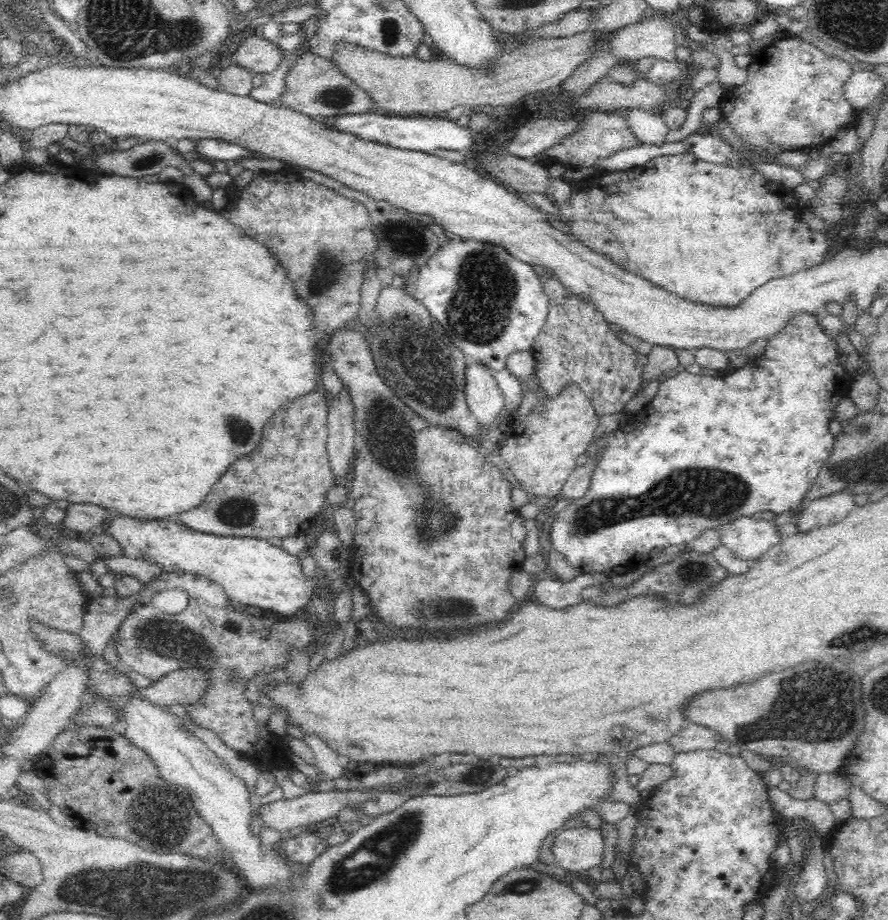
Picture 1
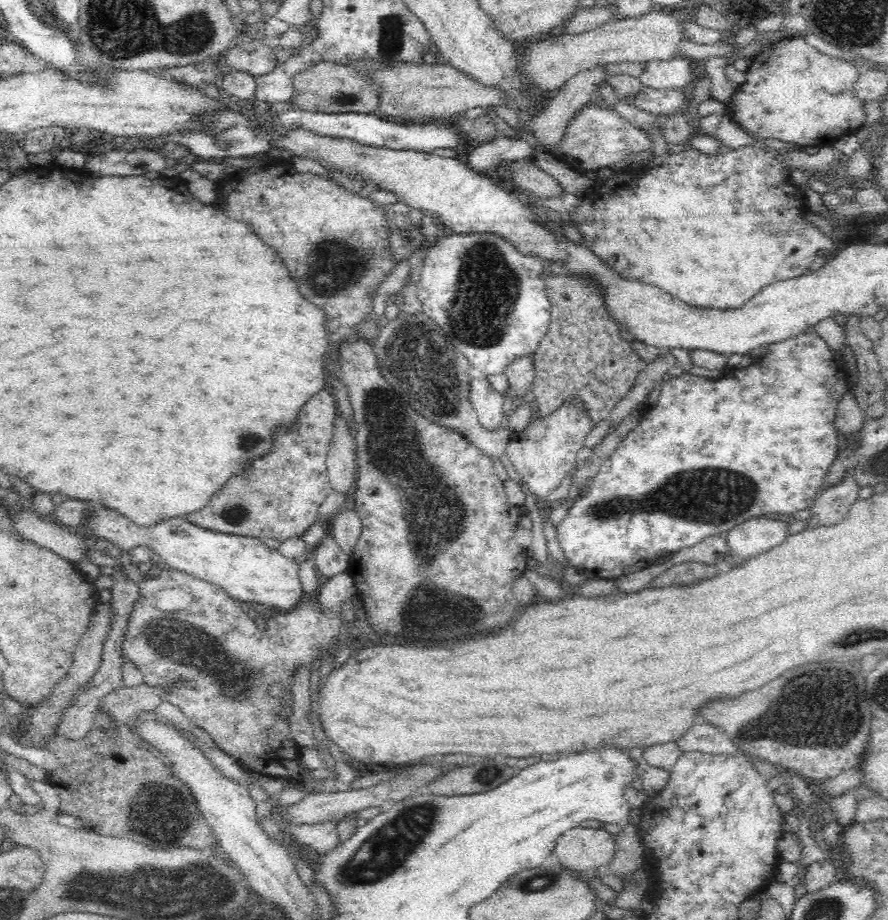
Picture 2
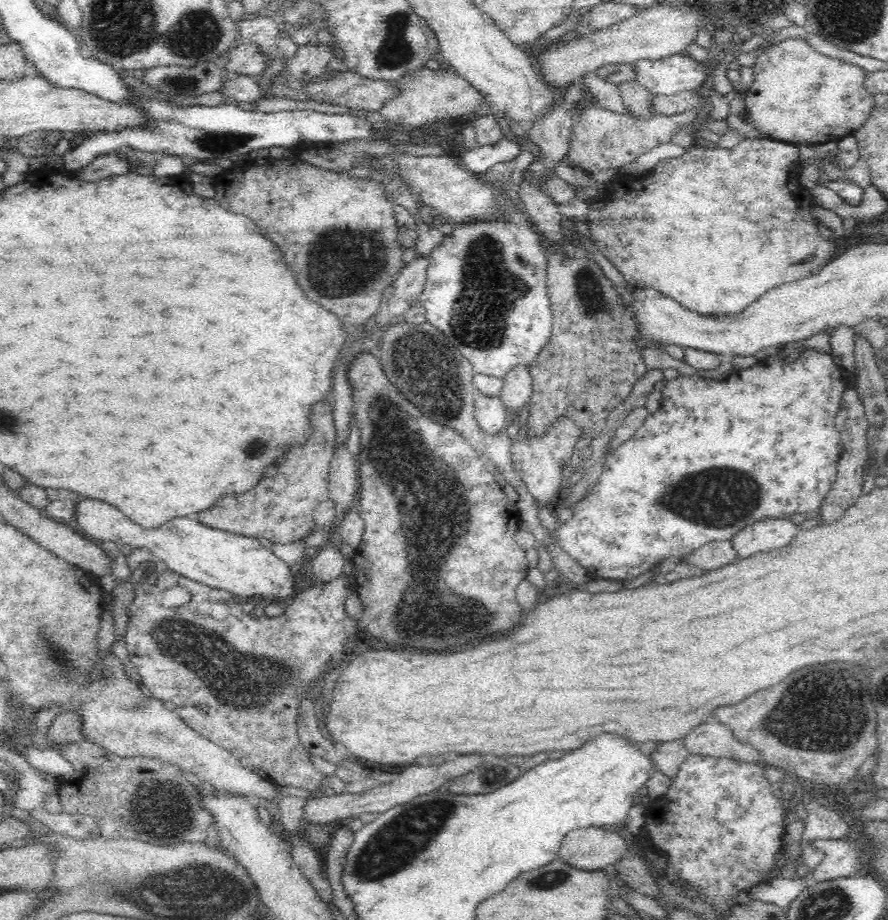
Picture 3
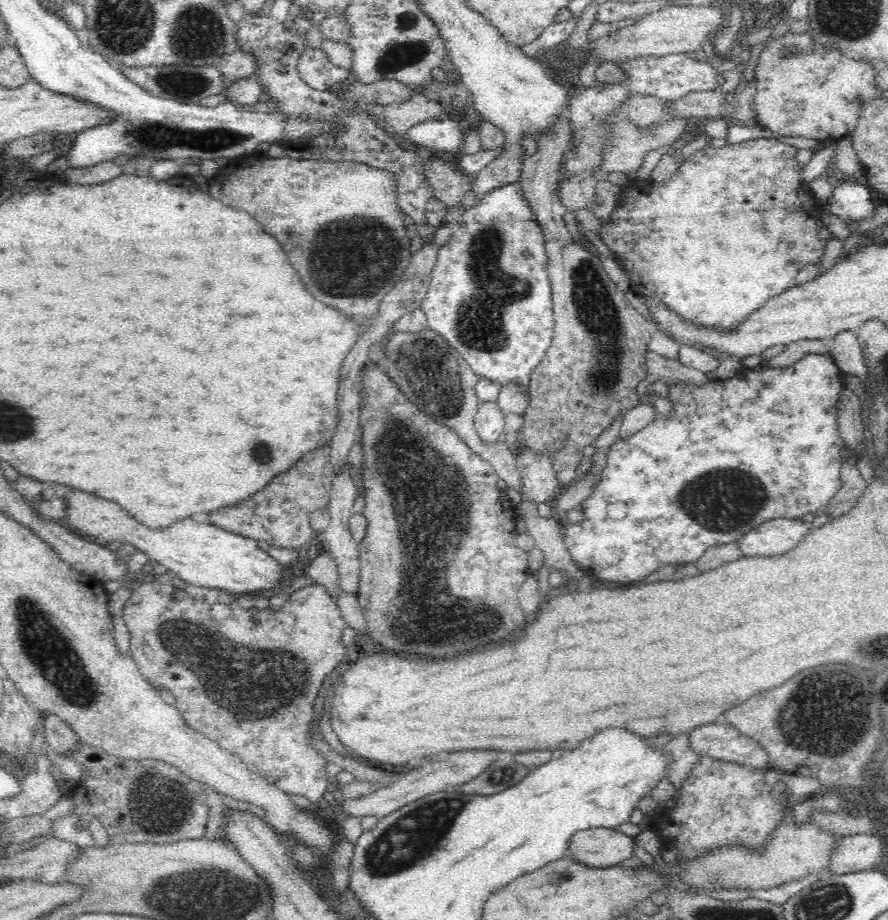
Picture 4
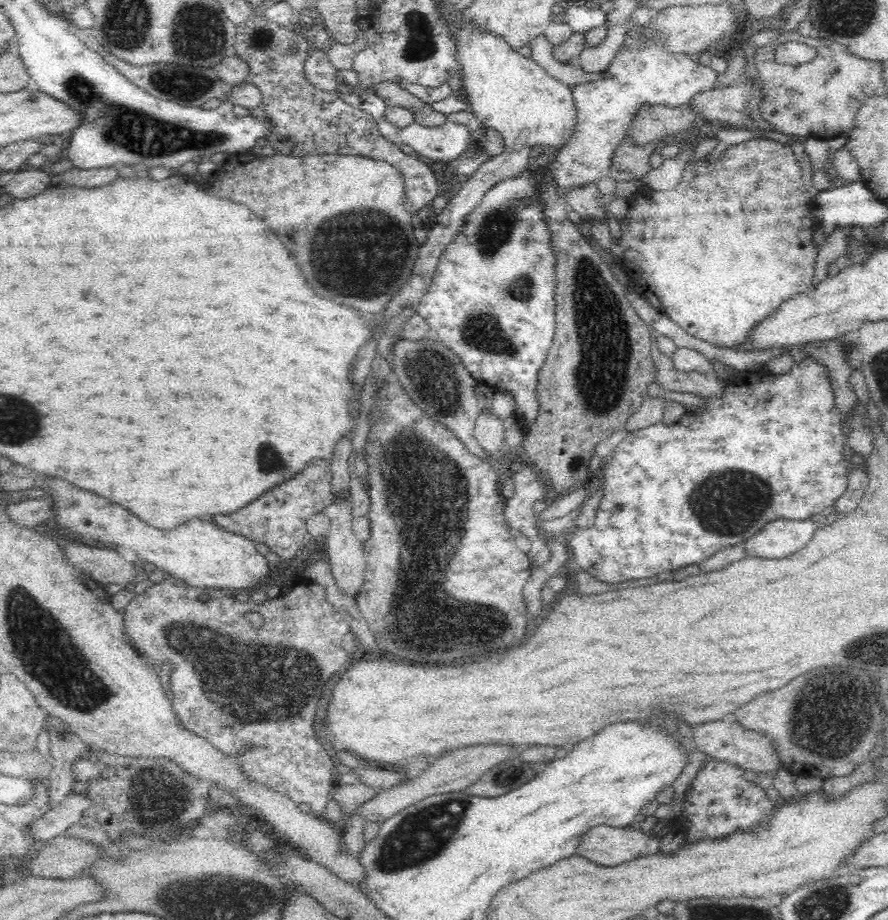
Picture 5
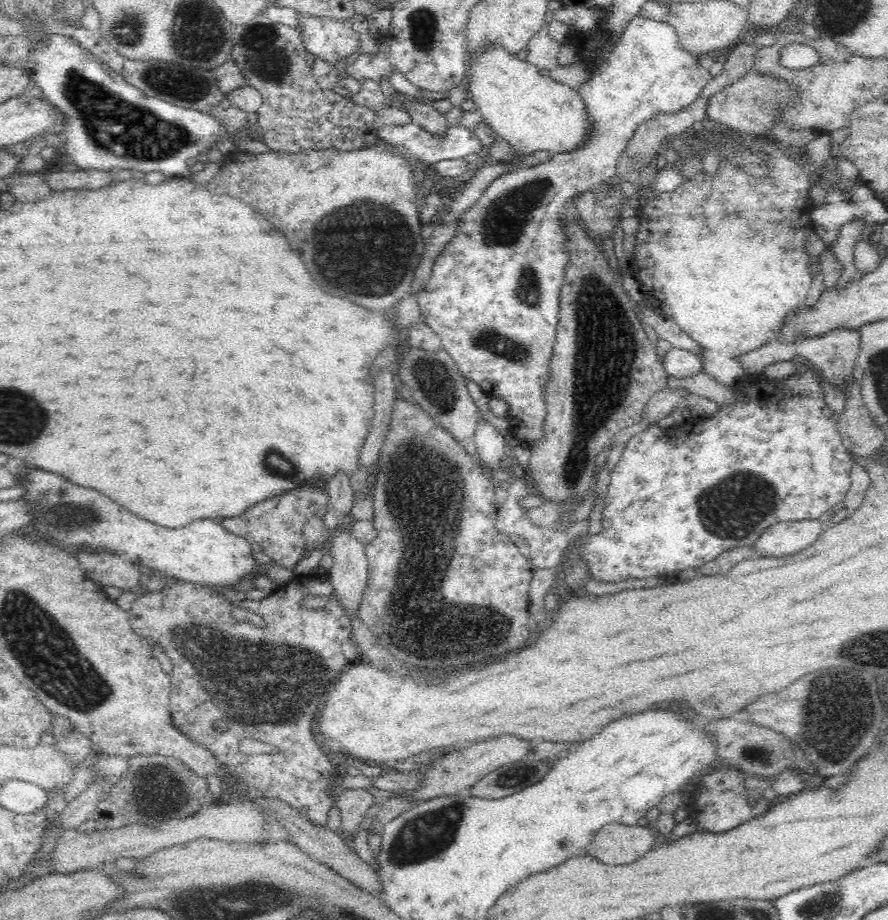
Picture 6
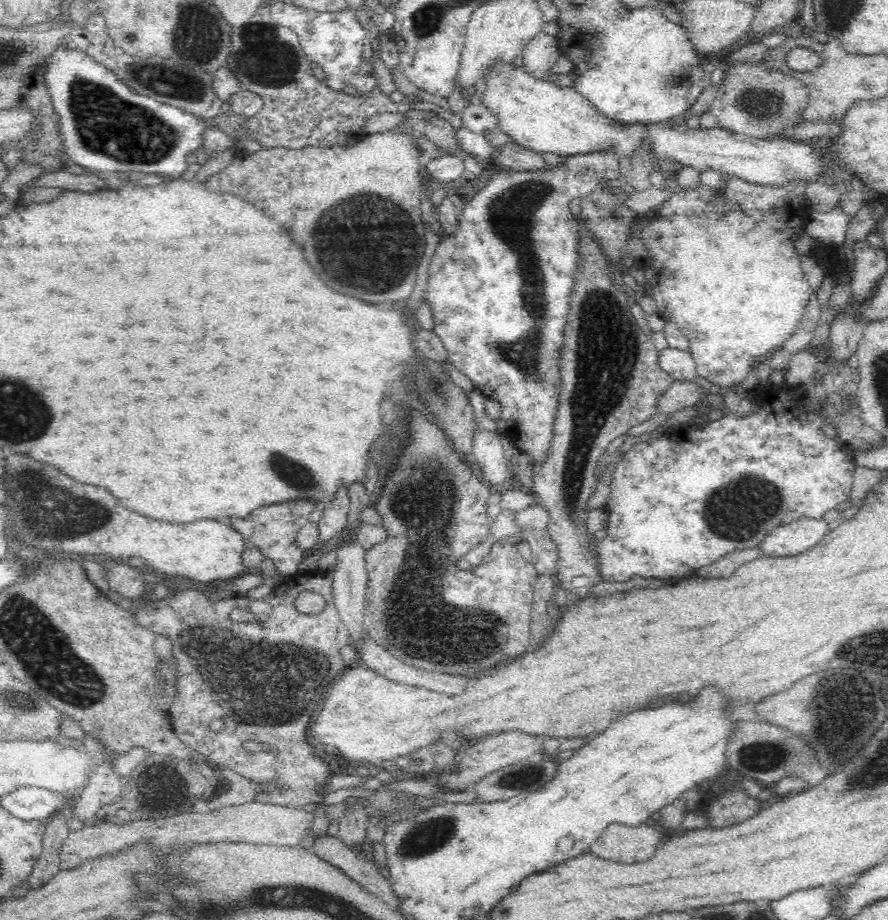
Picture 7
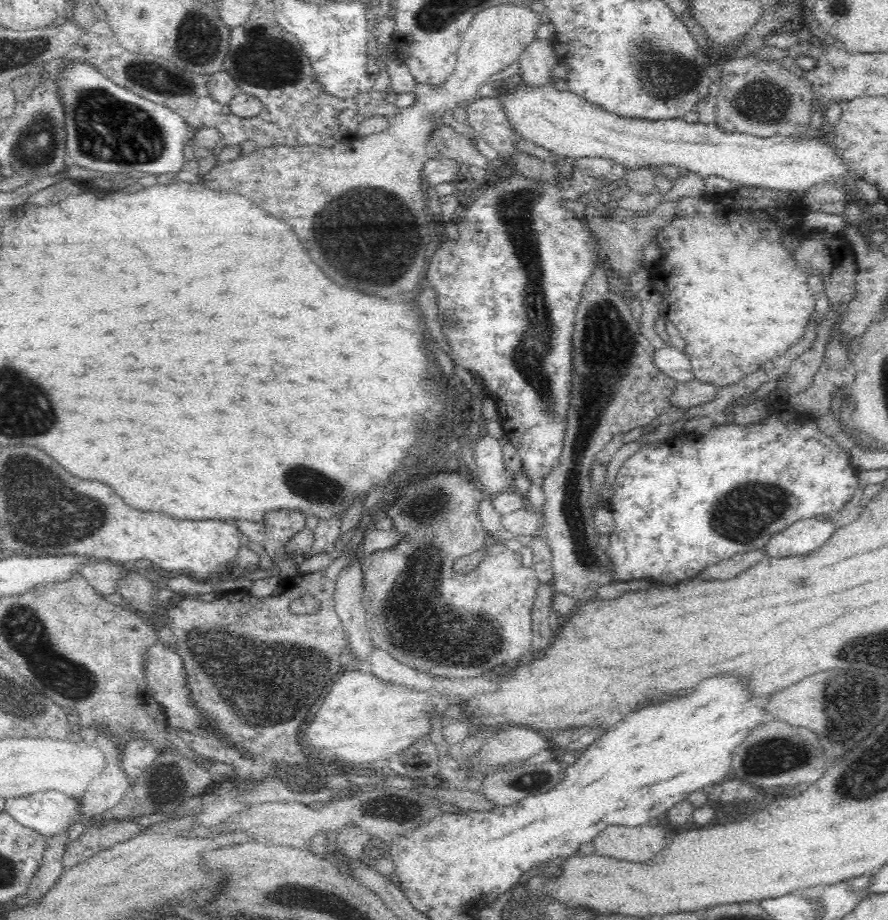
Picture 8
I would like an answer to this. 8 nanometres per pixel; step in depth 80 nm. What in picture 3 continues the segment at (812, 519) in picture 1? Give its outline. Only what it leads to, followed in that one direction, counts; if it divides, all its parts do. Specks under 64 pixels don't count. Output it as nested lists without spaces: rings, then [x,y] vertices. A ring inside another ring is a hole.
[[[851,394],[846,395],[840,405],[841,407],[835,418],[835,428],[840,433],[841,443],[845,450],[843,450],[837,464],[837,476],[834,480],[834,486],[830,488],[828,496],[822,500],[819,515],[820,524],[833,523],[842,518],[843,514],[861,497],[862,485],[864,484],[862,471],[868,459],[866,434],[870,428],[865,415],[865,408],[860,398]]]

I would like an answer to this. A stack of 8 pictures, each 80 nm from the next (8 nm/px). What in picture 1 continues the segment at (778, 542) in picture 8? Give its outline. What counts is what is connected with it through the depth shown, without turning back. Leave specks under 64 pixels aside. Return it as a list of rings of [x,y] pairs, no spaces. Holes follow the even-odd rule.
[[[755,516],[736,518],[718,531],[721,544],[729,548],[734,556],[747,562],[760,558],[782,539],[775,523]]]

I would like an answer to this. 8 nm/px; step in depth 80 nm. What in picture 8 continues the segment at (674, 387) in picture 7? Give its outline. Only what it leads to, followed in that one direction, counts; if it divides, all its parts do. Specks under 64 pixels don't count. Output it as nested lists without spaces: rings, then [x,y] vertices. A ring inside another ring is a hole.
[[[697,379],[677,383],[672,396],[670,396],[670,405],[677,408],[692,408],[692,406],[704,406],[712,402],[718,396],[718,387],[716,385],[698,381]]]

